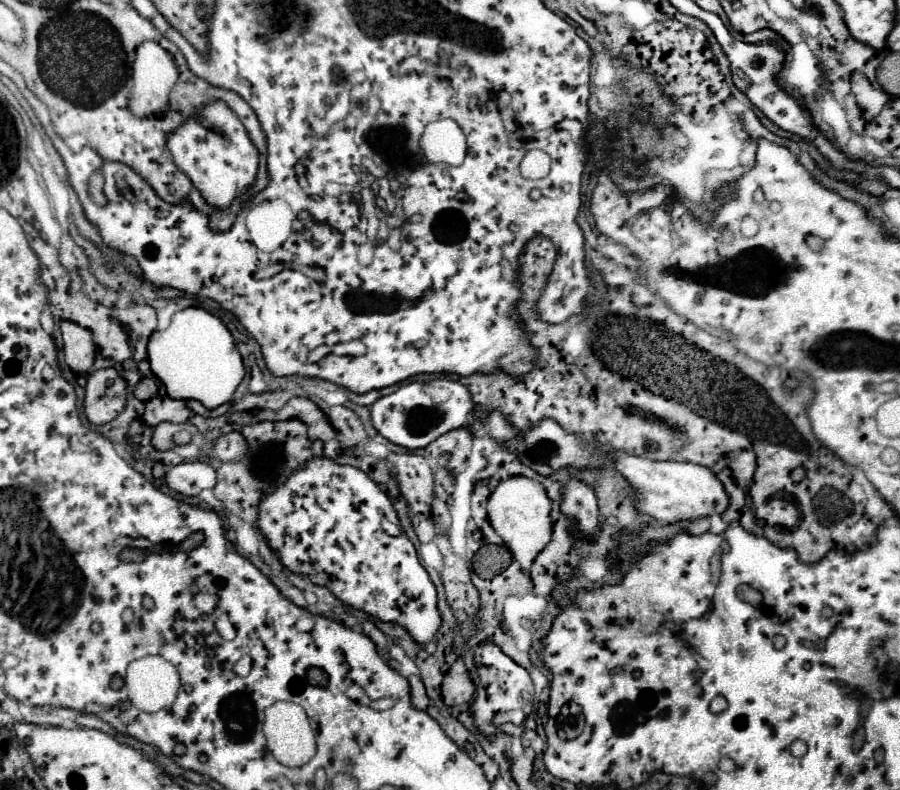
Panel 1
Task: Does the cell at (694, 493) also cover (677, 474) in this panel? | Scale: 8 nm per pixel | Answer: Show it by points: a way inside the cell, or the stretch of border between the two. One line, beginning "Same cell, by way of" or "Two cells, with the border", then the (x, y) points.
Same cell, by way of (683, 484)

